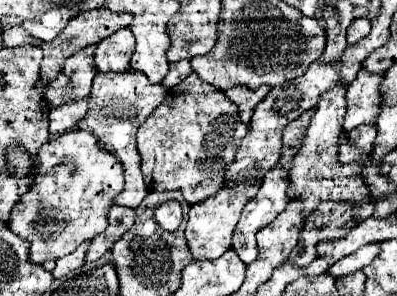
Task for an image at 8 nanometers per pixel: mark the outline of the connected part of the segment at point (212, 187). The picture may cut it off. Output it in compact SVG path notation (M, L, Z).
M191 73L185 81L167 91L165 101L137 129L143 181L149 191L181 191L183 199L189 205L201 203L221 189L223 171L235 161L235 151L245 135L247 125L239 119L239 109L225 97L221 89L209 85L207 81L201 81L197 73Z

